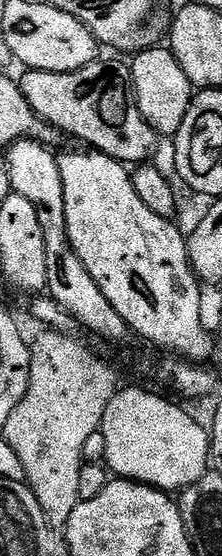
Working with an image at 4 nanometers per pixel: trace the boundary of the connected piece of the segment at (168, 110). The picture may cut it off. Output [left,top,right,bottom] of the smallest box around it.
[132,45,192,137]

